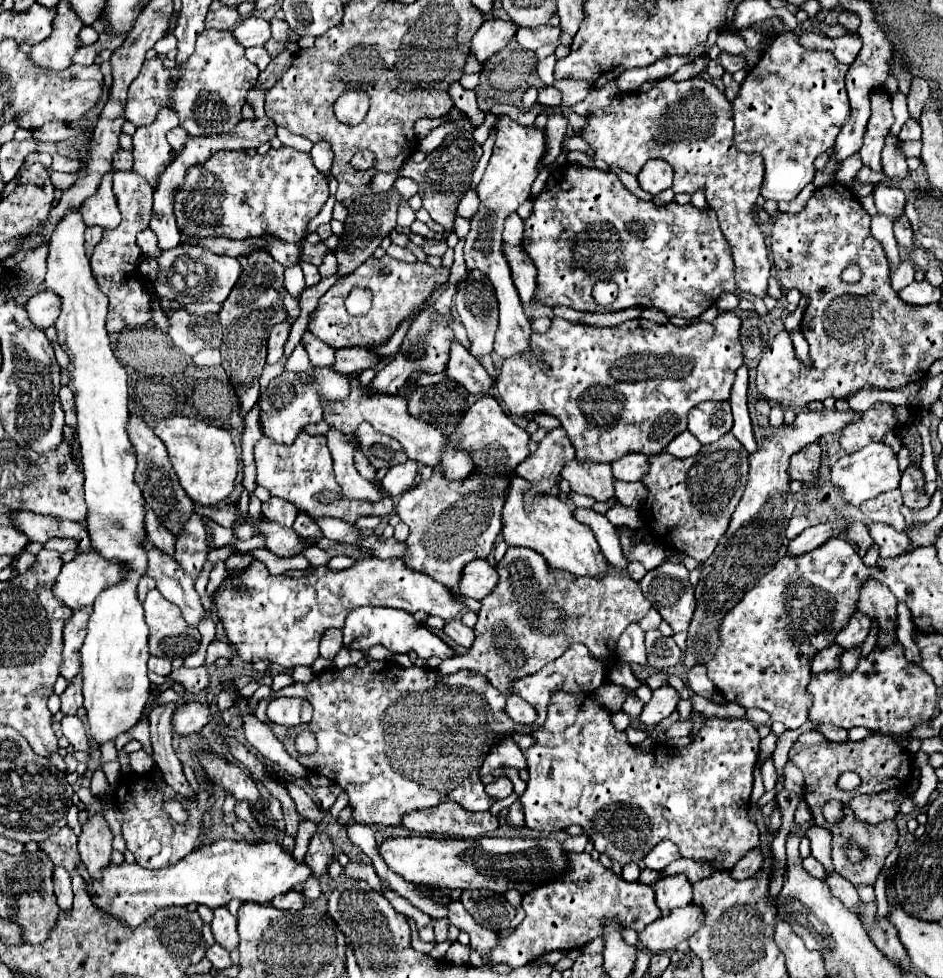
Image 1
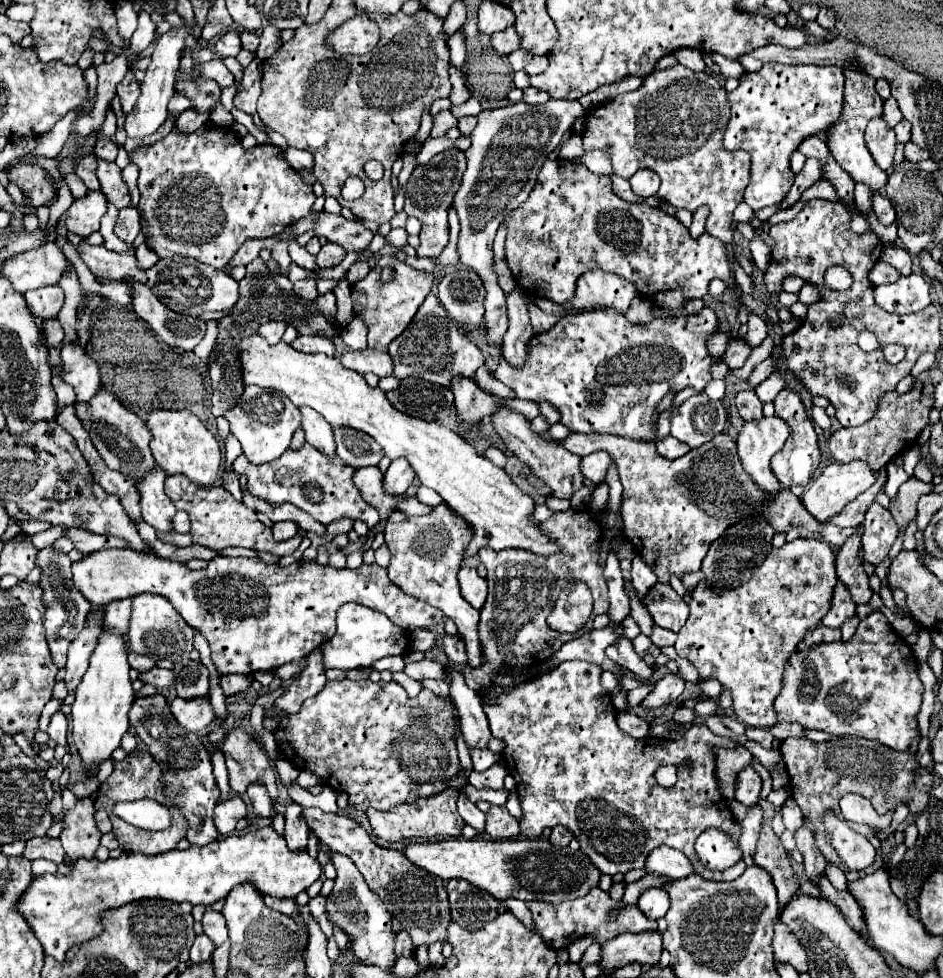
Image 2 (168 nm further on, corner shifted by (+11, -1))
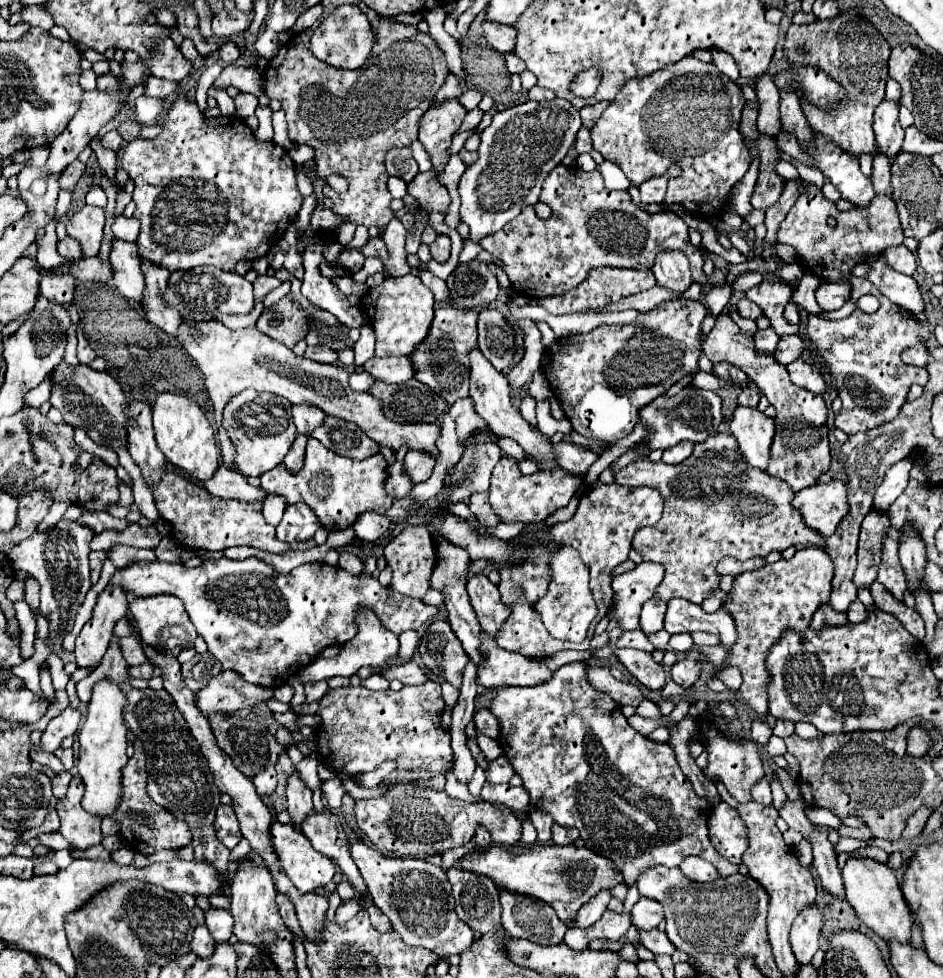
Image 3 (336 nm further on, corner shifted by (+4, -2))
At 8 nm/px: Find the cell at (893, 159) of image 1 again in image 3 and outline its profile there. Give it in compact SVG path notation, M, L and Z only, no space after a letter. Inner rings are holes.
M883 99L875 109L875 121L873 121L875 139L879 151L885 153L889 159L893 159L901 151L901 143L905 135L903 127L899 125L897 113L899 113L899 101Z

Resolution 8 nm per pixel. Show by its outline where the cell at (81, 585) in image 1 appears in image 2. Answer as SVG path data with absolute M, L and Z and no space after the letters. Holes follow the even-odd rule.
M120 548L98 550L84 556L78 562L72 562L72 582L92 606L106 606L112 600L138 596L142 592L160 594L168 598L178 610L178 614L186 620L186 624L200 630L200 634L206 636L212 650L212 662L220 674L252 674L256 670L276 670L288 662L300 662L308 656L310 650L322 646L332 638L332 630L336 628L336 610L346 602L360 602L364 606L370 606L372 610L386 614L396 626L410 632L414 628L430 630L444 618L444 614L438 608L404 594L396 584L392 584L392 580L386 574L386 568L378 564L362 564L356 570L338 570L332 566L320 566L316 562L298 560L282 568L252 558L218 556L208 562L206 570L192 572L186 568L186 564L170 562L158 556L148 556L130 548Z

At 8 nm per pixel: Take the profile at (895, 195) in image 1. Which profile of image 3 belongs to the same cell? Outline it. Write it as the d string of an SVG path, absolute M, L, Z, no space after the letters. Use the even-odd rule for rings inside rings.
M849 9L833 17L833 21L815 21L809 25L793 25L787 29L783 43L783 57L791 63L791 69L799 69L803 65L819 67L829 77L839 81L845 89L843 101L835 105L835 109L819 109L817 105L801 105L801 111L811 125L813 131L829 135L837 145L853 153L855 157L863 153L875 155L875 137L873 137L873 111L885 99L885 79L887 79L887 59L889 59L889 43L883 35L871 25L867 17L863 17L857 9ZM797 45L807 45L809 53L797 53Z

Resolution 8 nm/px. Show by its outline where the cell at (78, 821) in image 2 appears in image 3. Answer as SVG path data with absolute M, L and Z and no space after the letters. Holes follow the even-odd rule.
M73 775L65 797L57 803L57 815L61 819L59 833L77 849L99 845L103 839L99 827L101 819L91 813L85 813L85 809L81 807L83 791L83 783L79 781L79 777Z

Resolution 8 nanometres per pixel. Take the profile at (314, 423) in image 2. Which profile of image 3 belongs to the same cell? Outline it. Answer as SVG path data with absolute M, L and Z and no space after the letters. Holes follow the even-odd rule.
M293 405L291 409L293 413L293 421L299 433L311 433L313 429L317 429L319 425L323 425L325 413L319 407L311 407L311 405Z

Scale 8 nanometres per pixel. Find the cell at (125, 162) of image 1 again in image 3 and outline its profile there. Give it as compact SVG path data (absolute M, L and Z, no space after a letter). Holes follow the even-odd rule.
M115 129L107 131L107 133L101 137L101 145L103 145L103 147L107 147L107 149L117 151L117 149L119 149L119 145L121 145L121 135L119 135L119 131L115 131Z

